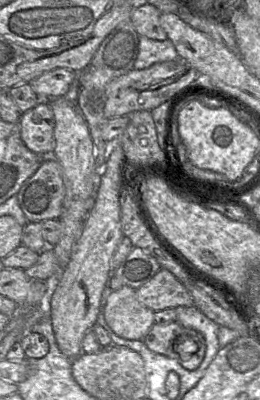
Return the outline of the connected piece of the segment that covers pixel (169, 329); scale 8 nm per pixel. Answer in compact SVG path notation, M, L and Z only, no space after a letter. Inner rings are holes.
M177 321L167 324L154 323L143 342L151 351L177 360L189 371L199 367L206 352L203 335Z

